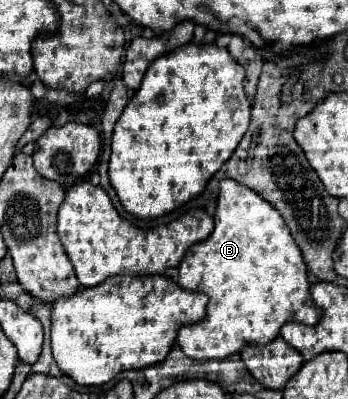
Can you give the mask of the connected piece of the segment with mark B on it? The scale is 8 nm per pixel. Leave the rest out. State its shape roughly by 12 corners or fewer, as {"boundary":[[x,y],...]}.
{"boundary":[[233,179],[177,283],[209,295],[177,343],[197,361],[317,325],[281,213]]}

